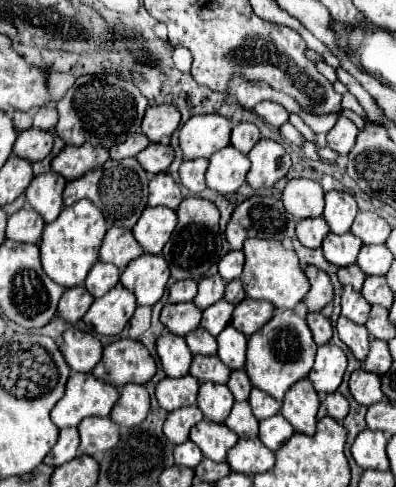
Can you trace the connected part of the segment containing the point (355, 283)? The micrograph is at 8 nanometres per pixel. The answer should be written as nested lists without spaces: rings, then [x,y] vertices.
[[[354,264],[354,266],[344,266],[344,268],[340,268],[338,270],[338,278],[340,278],[340,282],[342,282],[342,286],[346,286],[346,284],[350,284],[354,290],[362,290],[362,284],[364,284],[364,280],[366,280],[366,274]]]

